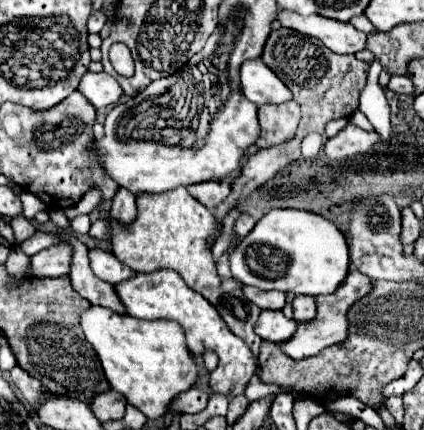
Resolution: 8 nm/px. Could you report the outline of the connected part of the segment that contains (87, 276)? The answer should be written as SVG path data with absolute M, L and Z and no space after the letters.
M59 234L63 242L71 242L73 246L73 260L71 260L71 284L77 290L79 296L89 300L95 306L105 306L117 314L127 314L125 306L121 304L117 292L113 286L107 286L107 282L95 278L91 266L89 266L89 256L87 256L87 246L81 244L77 238Z

